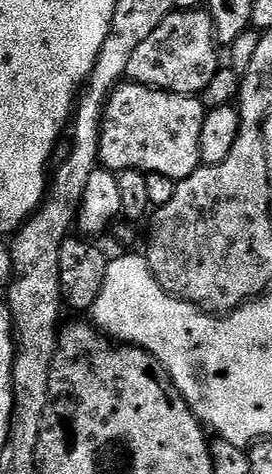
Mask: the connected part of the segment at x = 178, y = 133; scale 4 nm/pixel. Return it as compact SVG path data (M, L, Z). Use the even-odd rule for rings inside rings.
M119 83L102 117L98 154L101 166L115 173L140 171L146 175L172 177L176 181L186 179L202 163L200 129L204 129L207 110L201 98L193 95L157 91L143 83Z

